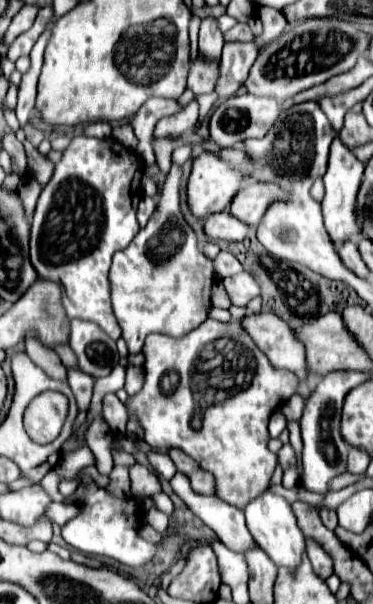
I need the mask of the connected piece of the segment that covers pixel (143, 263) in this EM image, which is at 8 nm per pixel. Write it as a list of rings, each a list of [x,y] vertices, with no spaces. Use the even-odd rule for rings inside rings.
[[[173,165],[165,181],[159,205],[153,217],[149,219],[147,227],[135,235],[135,239],[129,243],[127,249],[121,249],[113,255],[113,265],[109,273],[111,299],[119,327],[123,329],[123,339],[127,343],[129,355],[141,353],[141,347],[149,333],[165,333],[165,335],[181,337],[193,331],[197,325],[201,325],[207,319],[211,309],[211,287],[215,281],[215,271],[213,271],[213,263],[197,249],[195,233],[187,225],[179,209],[179,179],[181,179],[181,169],[179,165]]]

